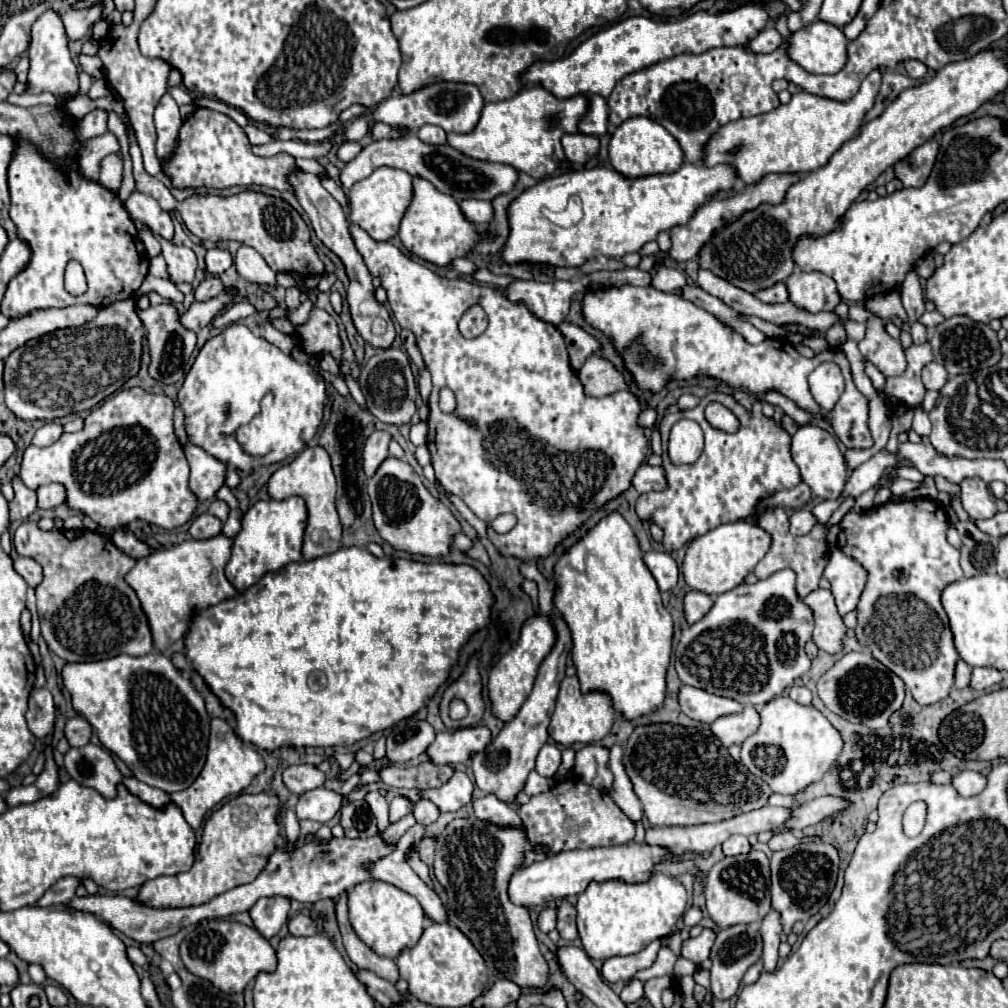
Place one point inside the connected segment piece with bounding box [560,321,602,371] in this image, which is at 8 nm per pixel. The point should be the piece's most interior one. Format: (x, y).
(581, 344)

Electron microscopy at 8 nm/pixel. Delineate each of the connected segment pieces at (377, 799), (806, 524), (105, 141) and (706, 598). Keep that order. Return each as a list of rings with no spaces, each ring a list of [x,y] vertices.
[[[370,791],[370,793],[366,793],[364,801],[370,805],[372,813],[376,815],[376,819],[378,819],[378,829],[384,831],[384,829],[388,827],[388,823],[390,823],[390,821],[388,821],[388,803],[386,803],[386,799],[384,799],[378,791]]]
[[[800,509],[800,511],[794,511],[792,517],[790,517],[790,531],[794,535],[806,535],[808,531],[812,531],[812,527],[816,527],[816,517],[806,511],[806,509]]]
[[[110,131],[104,133],[102,137],[94,137],[94,139],[84,141],[78,151],[78,161],[76,161],[82,177],[86,177],[90,181],[98,181],[100,161],[108,153],[118,153],[118,151],[120,151],[120,145]]]
[[[690,591],[684,597],[684,615],[686,615],[686,621],[688,623],[700,621],[712,609],[712,603],[714,603],[712,595],[706,595],[702,591]]]

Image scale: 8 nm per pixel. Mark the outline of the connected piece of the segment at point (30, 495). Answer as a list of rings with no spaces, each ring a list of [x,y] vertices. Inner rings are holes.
[[[14,475],[12,487],[14,487],[16,497],[8,503],[10,523],[14,521],[24,521],[24,519],[28,519],[28,517],[36,511],[36,493],[34,493],[32,489],[24,487],[20,475]]]

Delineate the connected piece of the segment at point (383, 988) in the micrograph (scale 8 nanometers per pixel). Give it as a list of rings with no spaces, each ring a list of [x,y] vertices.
[[[358,969],[358,971],[354,971],[354,975],[356,975],[356,979],[360,979],[360,983],[366,987],[366,991],[374,997],[374,1001],[382,1003],[384,1007],[398,1003],[404,997],[394,989],[392,983],[388,983],[386,979],[380,979],[378,975],[372,975],[372,971]]]

